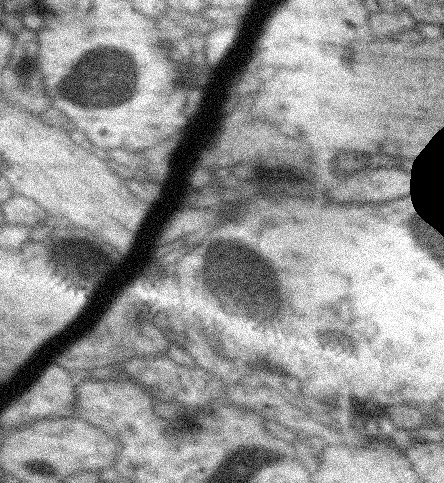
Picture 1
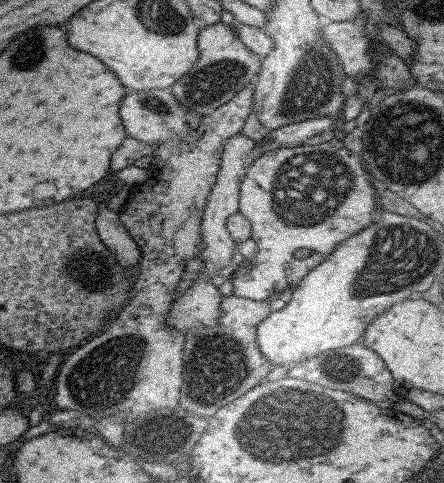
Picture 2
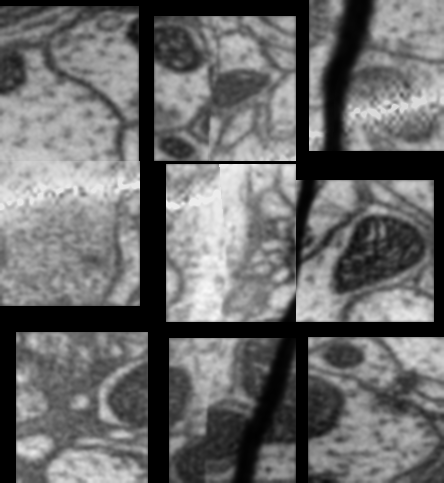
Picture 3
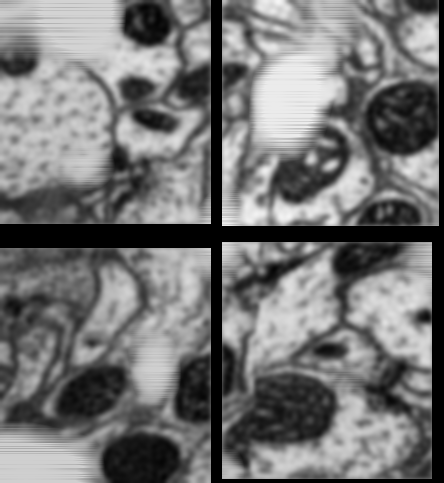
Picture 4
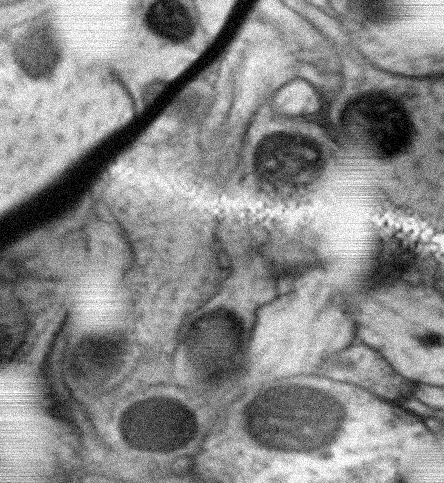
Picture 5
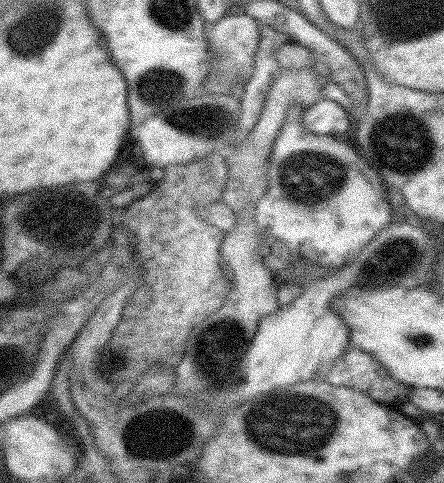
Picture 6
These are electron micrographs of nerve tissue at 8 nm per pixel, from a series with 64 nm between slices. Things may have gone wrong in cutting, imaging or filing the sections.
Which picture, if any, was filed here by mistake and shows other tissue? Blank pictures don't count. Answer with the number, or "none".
1

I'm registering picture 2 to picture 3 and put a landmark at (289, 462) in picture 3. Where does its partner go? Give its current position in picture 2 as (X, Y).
(292, 480)

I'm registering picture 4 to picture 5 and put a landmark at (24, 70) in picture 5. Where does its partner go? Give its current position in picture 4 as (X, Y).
(3, 66)

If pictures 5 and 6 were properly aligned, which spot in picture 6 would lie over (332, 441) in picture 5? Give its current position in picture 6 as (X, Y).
(328, 445)

